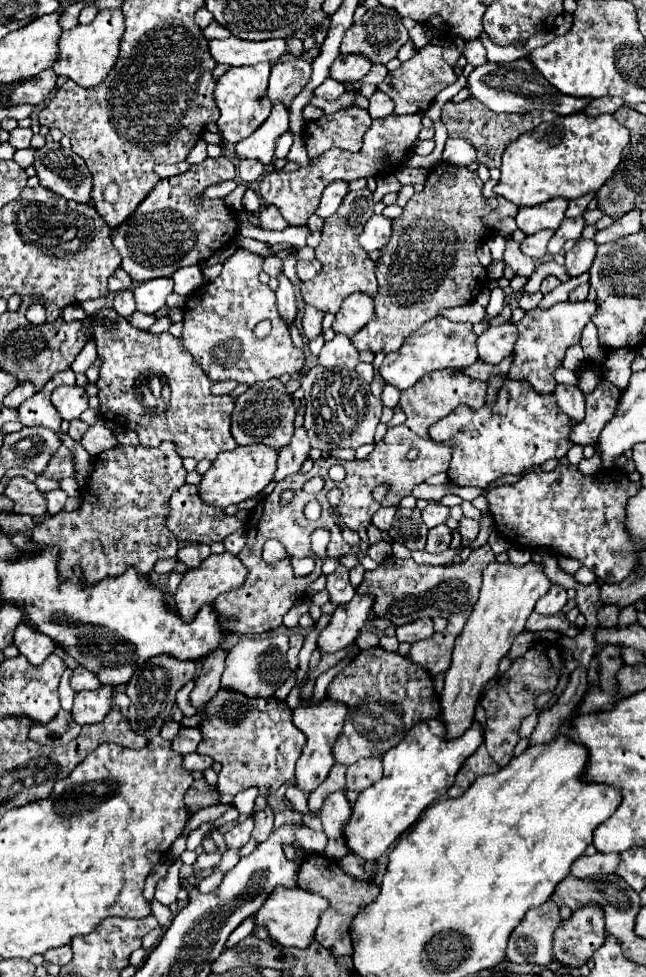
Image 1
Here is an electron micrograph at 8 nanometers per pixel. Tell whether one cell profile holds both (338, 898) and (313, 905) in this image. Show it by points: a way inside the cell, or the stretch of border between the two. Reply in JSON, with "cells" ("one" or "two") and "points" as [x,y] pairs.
{"cells":"two","points":[[297,887],[308,890],[313,894],[318,894],[329,901],[328,909],[321,914],[319,925],[314,933],[314,939]]}

